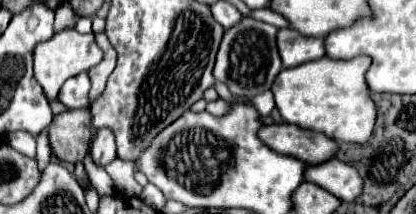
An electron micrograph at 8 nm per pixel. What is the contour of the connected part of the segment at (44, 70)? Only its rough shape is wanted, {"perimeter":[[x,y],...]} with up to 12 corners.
{"perimeter":[[60,31],[34,49],[48,99],[102,59],[94,33]]}

